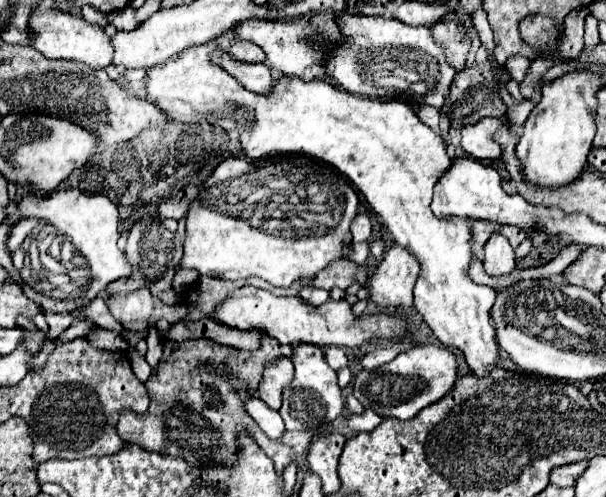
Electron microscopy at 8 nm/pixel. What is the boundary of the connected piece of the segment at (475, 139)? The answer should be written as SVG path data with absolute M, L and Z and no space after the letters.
M483 118L477 124L461 128L461 148L475 160L497 160L501 148L493 142L493 134L505 124L501 118Z

